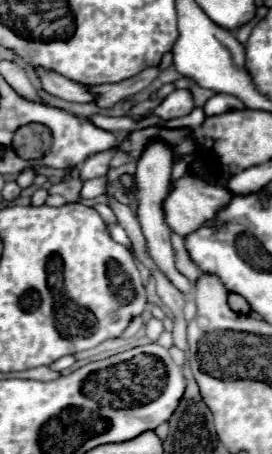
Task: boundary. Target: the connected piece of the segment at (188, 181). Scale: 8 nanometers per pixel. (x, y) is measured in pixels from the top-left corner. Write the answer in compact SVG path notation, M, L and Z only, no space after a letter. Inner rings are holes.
M186 175L174 183L174 191L164 201L166 223L174 233L188 237L192 231L198 231L200 227L208 227L208 225L216 223L218 213L224 207L228 207L230 199L232 199L232 193L226 187L210 185L204 179L198 179L196 175Z

